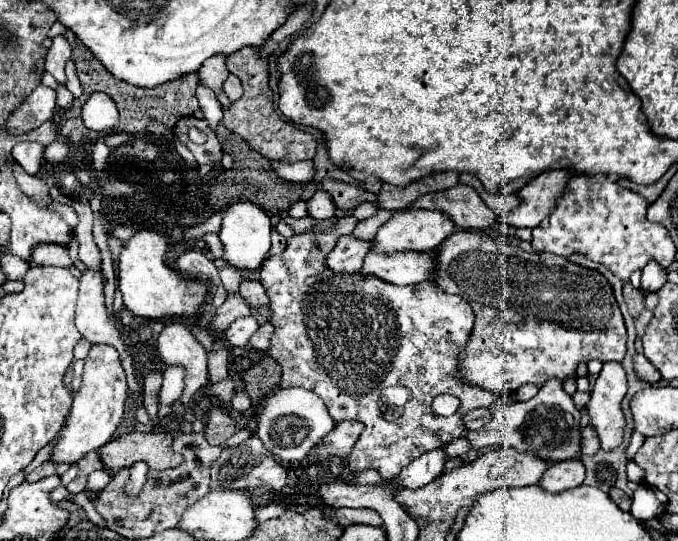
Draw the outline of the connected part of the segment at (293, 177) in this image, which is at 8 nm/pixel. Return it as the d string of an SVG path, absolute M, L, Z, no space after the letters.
M303 160L303 162L271 162L273 172L289 182L309 182L311 176L315 174L313 162Z

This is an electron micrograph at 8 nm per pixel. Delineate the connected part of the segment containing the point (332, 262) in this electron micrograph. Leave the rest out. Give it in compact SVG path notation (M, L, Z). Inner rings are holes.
M341 236L337 246L327 254L325 266L335 274L355 274L361 268L363 258L369 252L369 242L357 240L353 236Z

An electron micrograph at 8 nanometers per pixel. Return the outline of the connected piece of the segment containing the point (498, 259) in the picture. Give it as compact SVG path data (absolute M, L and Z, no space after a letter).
M459 230L455 234L451 234L449 238L445 238L439 246L437 246L437 252L435 252L435 284L449 292L449 294L459 294L461 298L465 298L473 312L475 312L475 328L465 344L465 348L461 348L459 352L459 378L469 384L469 386L477 386L477 388L483 388L483 390L489 390L489 392L495 392L503 398L509 398L515 394L515 390L523 384L545 384L547 380L551 378L557 378L559 382L565 382L569 376L575 376L577 374L577 364L581 362L589 362L589 360L601 360L601 362L609 362L609 360L617 360L621 362L623 356L625 356L625 342L627 342L627 332L625 332L625 324L623 324L623 316L619 312L619 306L615 302L615 296L613 296L613 290L609 286L609 282L593 272L593 270L587 270L587 268L581 268L577 264L571 264L567 258L561 258L561 256L555 256L555 254L543 254L543 252L535 252L531 248L529 242L523 242L519 240L517 236L515 238L507 238L507 240L501 240L501 242L495 242L493 238L489 238L487 234L483 232L469 232L469 230Z

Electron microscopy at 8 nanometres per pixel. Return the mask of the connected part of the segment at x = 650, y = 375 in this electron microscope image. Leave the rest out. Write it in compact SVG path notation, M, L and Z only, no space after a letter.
M635 354L633 362L635 362L635 374L639 376L639 380L649 384L655 384L661 380L661 374L657 374L657 370L649 364L649 360L643 354Z

